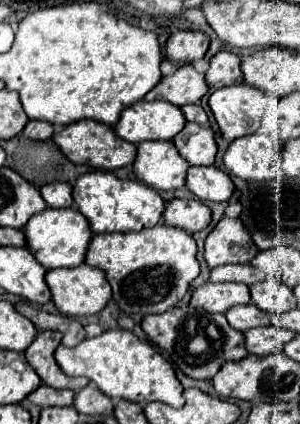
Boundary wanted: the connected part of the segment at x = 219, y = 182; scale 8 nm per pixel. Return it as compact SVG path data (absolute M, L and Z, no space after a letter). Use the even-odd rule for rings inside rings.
M191 166L187 170L187 188L203 202L227 202L235 186L231 178L215 166Z

